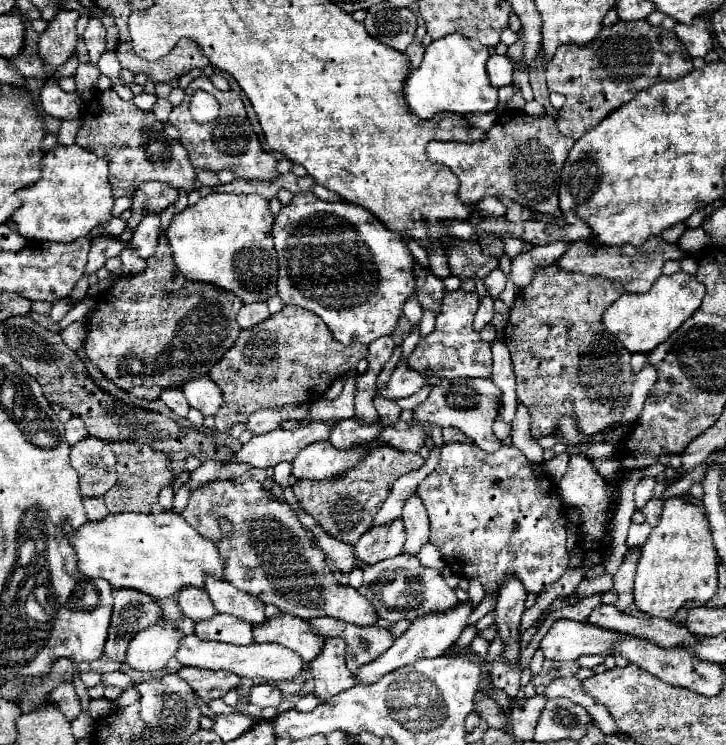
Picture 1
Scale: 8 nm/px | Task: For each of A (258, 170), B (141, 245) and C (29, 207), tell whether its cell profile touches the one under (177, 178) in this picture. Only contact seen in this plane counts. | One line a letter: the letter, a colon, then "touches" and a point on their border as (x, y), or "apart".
A: touches (186, 153)
B: apart
C: touches (100, 157)

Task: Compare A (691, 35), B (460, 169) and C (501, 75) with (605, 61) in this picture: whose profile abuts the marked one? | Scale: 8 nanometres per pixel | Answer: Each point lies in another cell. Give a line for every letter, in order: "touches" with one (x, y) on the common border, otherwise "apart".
A: touches (682, 43)
B: touches (560, 131)
C: apart

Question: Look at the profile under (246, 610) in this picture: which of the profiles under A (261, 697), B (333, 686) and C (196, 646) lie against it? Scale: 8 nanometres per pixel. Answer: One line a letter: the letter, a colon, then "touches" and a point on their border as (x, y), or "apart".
A: apart
B: apart
C: apart

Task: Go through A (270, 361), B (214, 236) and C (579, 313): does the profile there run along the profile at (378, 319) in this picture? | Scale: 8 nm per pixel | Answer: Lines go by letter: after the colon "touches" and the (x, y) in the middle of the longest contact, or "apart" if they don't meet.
A: touches (326, 326)
B: touches (276, 255)
C: apart

